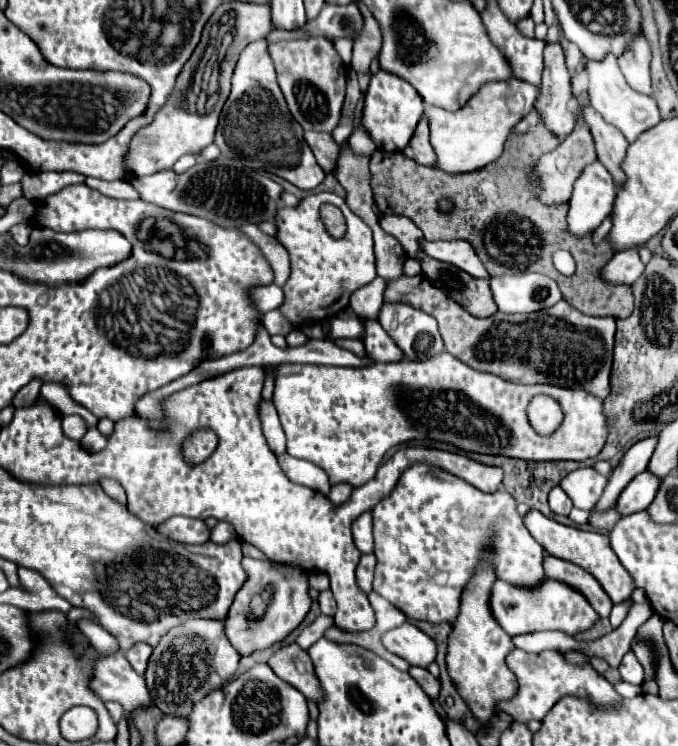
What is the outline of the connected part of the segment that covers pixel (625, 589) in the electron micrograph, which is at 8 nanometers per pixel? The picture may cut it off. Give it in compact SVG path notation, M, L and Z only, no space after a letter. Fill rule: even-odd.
M529 511L526 514L526 527L532 533L532 537L546 549L546 553L570 561L574 565L580 565L582 569L586 569L590 575L594 575L602 589L608 593L608 597L612 599L612 603L624 603L624 601L632 601L632 591L636 589L634 579L630 577L630 573L626 573L626 569L622 567L622 563L618 561L618 557L614 555L614 551L610 549L608 543L608 535L602 533L588 533L588 531L580 531L574 527L566 527L562 523L556 523L548 517L544 517L540 511Z

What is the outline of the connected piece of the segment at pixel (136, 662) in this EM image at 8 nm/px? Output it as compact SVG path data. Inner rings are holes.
M138 643L138 645L130 647L124 655L126 655L126 659L130 661L130 665L134 667L134 671L136 671L138 675L144 675L150 653L152 653L152 647L150 647L150 645L146 645L146 643Z

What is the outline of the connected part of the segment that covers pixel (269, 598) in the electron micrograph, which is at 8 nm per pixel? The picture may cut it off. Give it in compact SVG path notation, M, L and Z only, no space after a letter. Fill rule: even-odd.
M244 557L242 567L248 579L236 593L226 617L226 635L240 655L250 655L252 651L280 643L292 629L296 629L310 611L312 599L308 595L308 573L294 563L268 563ZM260 603L268 603L262 615Z

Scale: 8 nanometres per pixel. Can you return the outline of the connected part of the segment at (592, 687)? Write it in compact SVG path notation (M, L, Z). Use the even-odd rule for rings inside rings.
M514 649L512 653L508 653L506 665L516 675L518 691L512 699L498 701L498 709L506 711L508 715L512 715L516 721L522 721L522 723L526 723L530 719L542 721L546 717L546 713L552 709L552 705L558 699L562 699L564 695L590 697L590 701L600 703L600 705L616 705L622 699L614 691L612 683L608 683L600 673L596 673L592 665L588 665L588 663L574 665L560 651L542 651L536 655L530 655L520 649Z

